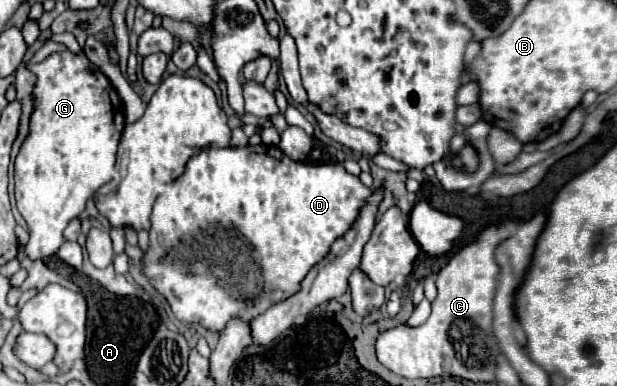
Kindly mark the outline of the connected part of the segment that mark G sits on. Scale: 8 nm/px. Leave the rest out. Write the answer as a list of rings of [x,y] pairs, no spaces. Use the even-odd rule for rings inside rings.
[[[58,51],[46,61],[32,65],[36,73],[34,83],[34,111],[30,115],[28,135],[16,155],[16,207],[26,219],[30,241],[26,243],[26,255],[30,259],[42,259],[54,255],[64,243],[66,225],[86,209],[86,201],[112,179],[118,139],[124,131],[124,109],[116,89],[100,73],[100,69],[86,57],[84,51]]]

